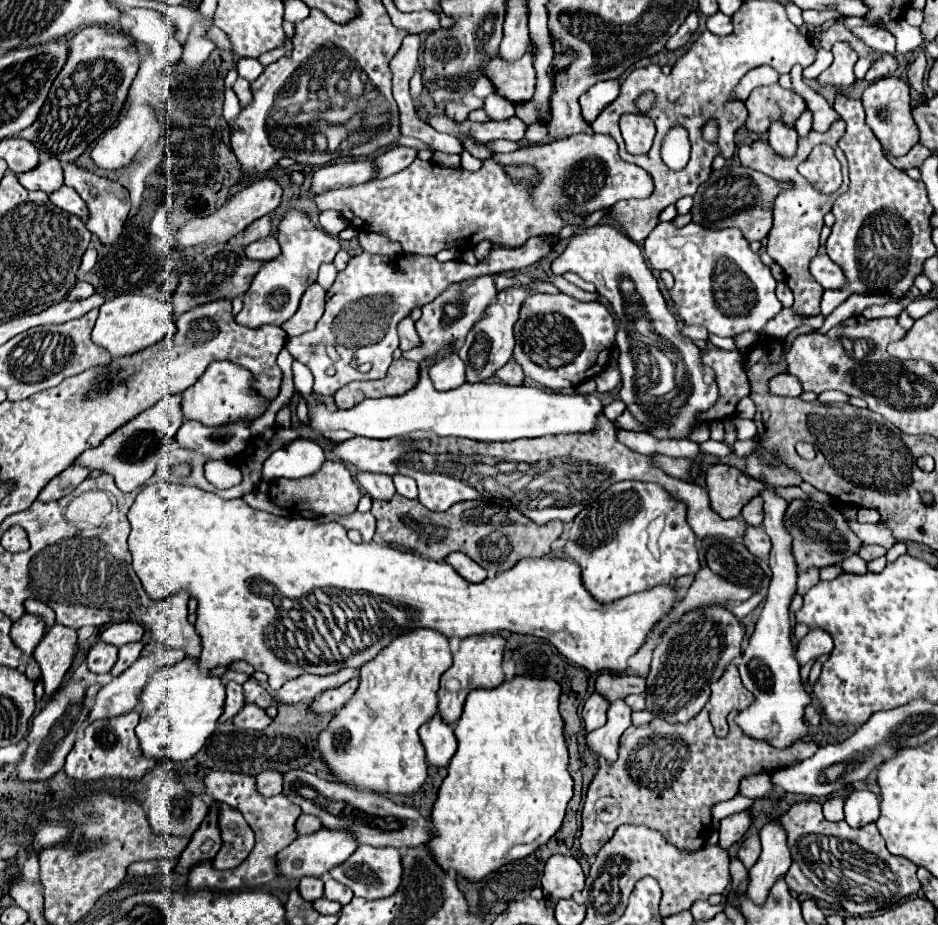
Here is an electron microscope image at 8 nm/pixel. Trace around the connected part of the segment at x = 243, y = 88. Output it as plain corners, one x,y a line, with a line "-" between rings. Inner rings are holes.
238,77
236,85
234,85
234,93
236,93
236,97
238,97
238,101
240,101
240,107
242,107
242,109
250,105
250,101
252,101
252,93
250,93
250,83
248,83
246,79

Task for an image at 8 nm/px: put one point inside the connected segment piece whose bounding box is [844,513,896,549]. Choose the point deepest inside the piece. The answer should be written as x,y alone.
868,534

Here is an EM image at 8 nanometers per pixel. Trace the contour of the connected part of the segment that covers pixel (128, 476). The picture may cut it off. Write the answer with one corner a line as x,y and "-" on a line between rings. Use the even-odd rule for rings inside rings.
168,395
160,399
156,405
152,405
150,409
142,411
140,415
124,423
114,433
110,433
98,447
86,449
72,465
88,467
90,471
98,469
98,471
110,473
114,475
120,491
124,493
134,491
152,477
160,455
166,455
170,451
168,445
176,437
182,423
184,423
184,417
180,411
180,395

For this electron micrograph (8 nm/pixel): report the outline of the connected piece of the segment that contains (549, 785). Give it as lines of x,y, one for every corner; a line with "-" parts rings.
516,677
494,689
476,689
470,693
454,731
438,715
420,727
420,741
428,763
434,767
446,767
450,763
430,813
434,833
424,845
444,871
454,869
464,879
476,883
502,865
528,857
562,827
566,805
572,799
572,777
568,773
568,751
562,735
564,723
558,713
558,697
560,685
552,679

